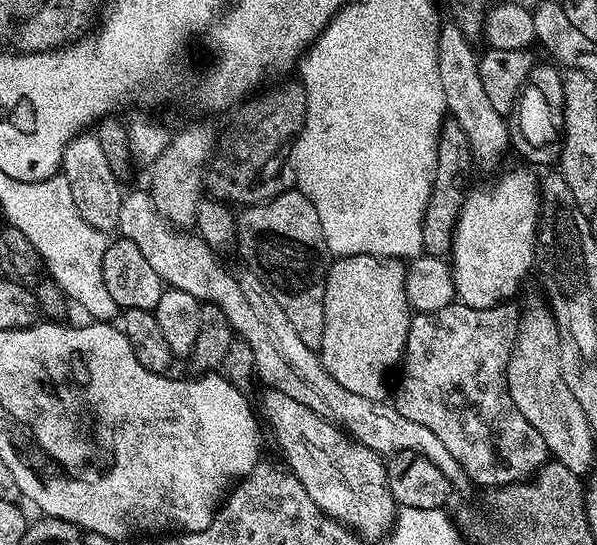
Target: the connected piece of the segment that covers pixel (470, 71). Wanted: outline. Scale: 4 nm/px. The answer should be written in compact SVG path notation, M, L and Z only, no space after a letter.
M451 21L442 26L437 42L439 53L439 81L443 84L445 111L467 133L474 160L485 167L493 167L511 147L511 127L506 116L495 113L487 93L483 90L483 77L479 77L479 55L473 52L470 39Z

